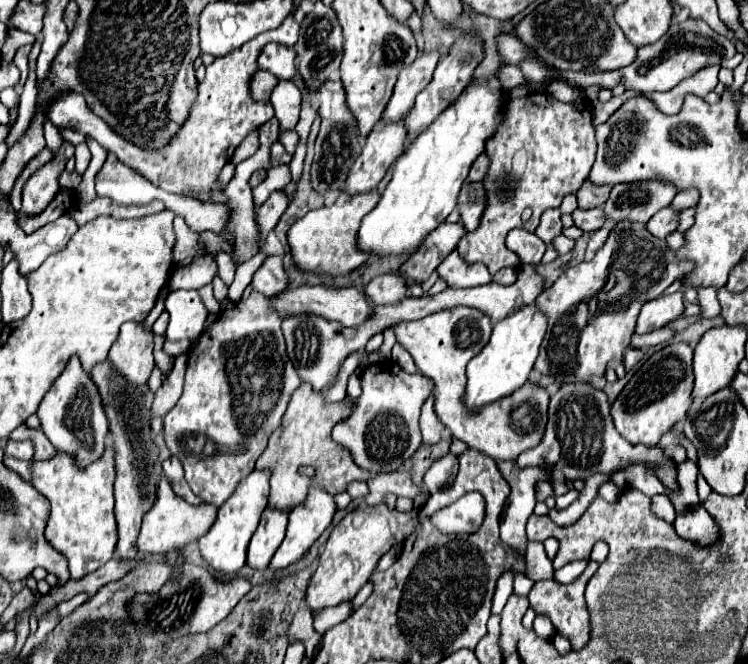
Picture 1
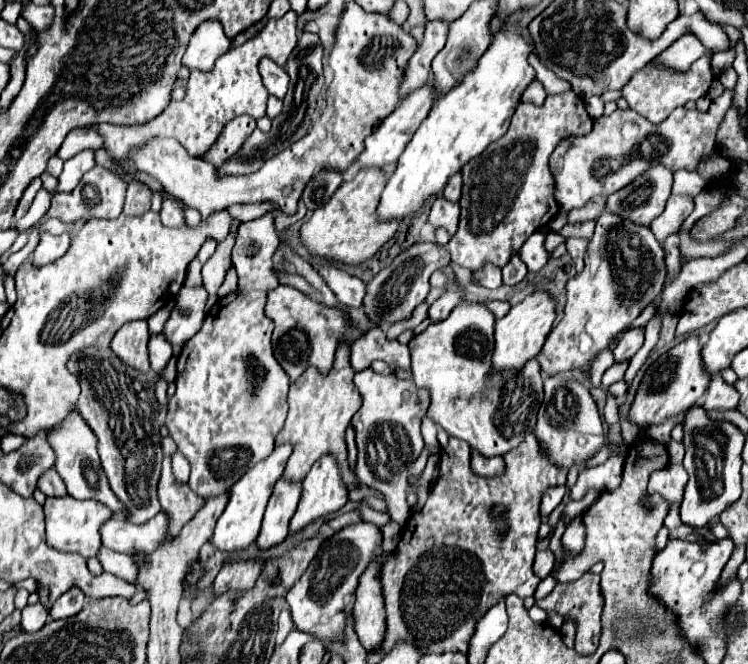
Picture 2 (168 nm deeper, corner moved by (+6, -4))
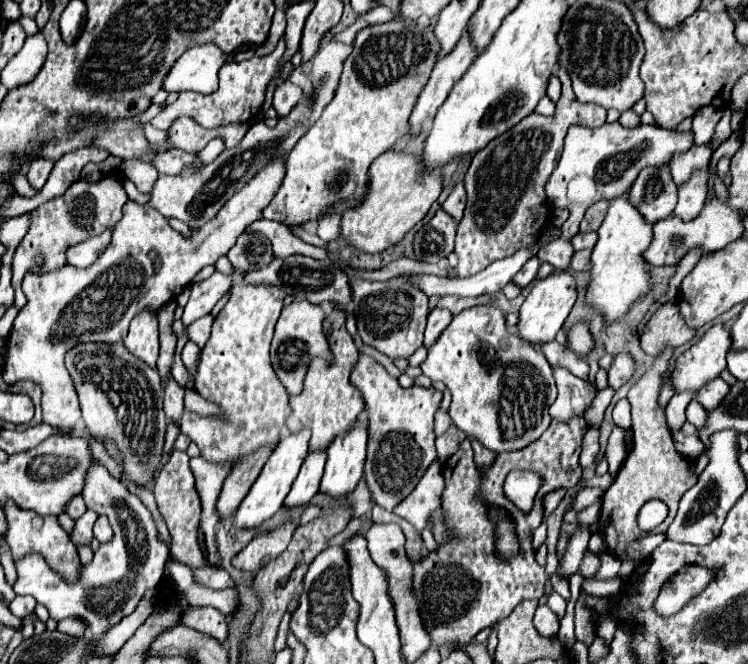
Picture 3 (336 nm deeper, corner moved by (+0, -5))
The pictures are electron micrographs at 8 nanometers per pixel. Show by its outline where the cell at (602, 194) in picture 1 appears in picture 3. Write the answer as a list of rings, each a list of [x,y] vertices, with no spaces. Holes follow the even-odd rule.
[[[598,201],[594,203],[592,207],[588,207],[582,223],[580,223],[580,231],[582,233],[588,233],[588,231],[598,231],[600,223],[604,221],[604,215],[606,215],[606,209],[608,209],[608,201]]]

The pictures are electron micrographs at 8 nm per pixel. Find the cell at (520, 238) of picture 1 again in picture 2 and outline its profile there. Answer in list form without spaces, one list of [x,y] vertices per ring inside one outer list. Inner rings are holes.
[[[514,252],[514,254],[512,254],[512,258],[510,258],[510,262],[502,268],[504,284],[516,284],[516,282],[520,282],[526,274],[528,274],[526,264],[522,264],[520,254],[518,254],[518,252]]]

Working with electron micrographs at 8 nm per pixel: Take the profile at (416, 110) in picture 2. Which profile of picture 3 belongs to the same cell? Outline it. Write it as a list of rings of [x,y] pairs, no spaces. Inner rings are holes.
[[[464,31],[462,39],[456,43],[456,47],[436,63],[426,87],[420,93],[420,99],[414,107],[414,113],[410,117],[410,137],[420,131],[420,123],[426,117],[436,115],[436,105],[440,107],[444,99],[448,97],[452,85],[466,73],[466,69],[476,59],[478,51],[472,47],[472,39],[468,39],[468,31]]]

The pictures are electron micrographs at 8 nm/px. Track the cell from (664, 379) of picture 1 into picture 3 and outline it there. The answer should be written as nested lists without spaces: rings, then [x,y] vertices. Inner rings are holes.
[[[728,323],[712,325],[702,339],[684,351],[674,369],[676,391],[696,393],[704,383],[716,379],[726,369],[726,353],[732,347]]]

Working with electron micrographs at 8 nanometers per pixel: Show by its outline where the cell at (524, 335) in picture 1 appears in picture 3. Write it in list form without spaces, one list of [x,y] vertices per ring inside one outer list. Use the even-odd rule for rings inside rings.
[[[566,271],[550,273],[546,279],[534,281],[532,289],[530,289],[530,293],[526,297],[526,301],[520,307],[520,323],[518,323],[518,335],[520,335],[520,339],[524,339],[524,341],[528,341],[532,345],[554,341],[556,333],[564,325],[564,319],[568,317],[568,313],[572,311],[572,307],[576,303],[576,297],[578,297],[576,281]]]

